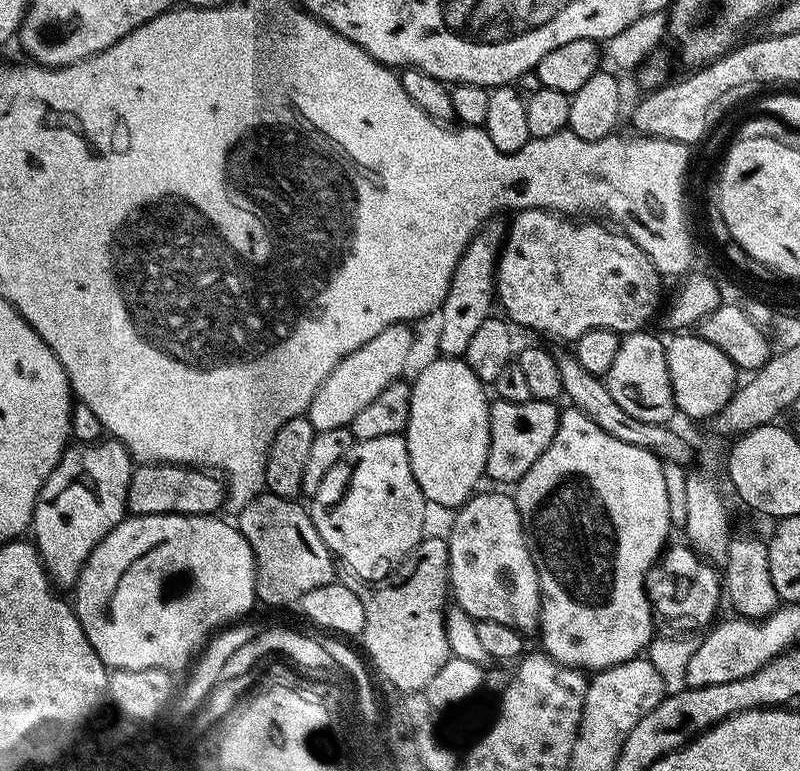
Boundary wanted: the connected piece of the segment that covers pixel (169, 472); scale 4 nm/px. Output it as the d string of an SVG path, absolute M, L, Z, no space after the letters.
M140 464L133 467L128 487L128 512L133 516L211 516L226 504L226 484L219 475L183 464Z

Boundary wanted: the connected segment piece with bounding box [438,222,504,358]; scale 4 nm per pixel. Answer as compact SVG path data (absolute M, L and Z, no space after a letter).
M490 222L478 231L459 258L458 266L451 278L448 295L443 300L438 313L442 318L440 333L440 353L448 358L460 358L474 338L475 331L482 322L488 320L495 303L495 270L499 261L499 244L504 236L504 228L497 222Z

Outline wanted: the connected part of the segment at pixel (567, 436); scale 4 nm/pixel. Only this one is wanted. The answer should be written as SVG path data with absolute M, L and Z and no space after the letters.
M568 406L560 413L560 425L542 458L526 470L526 474L514 485L514 499L518 506L520 521L524 527L524 536L528 539L528 549L538 574L540 583L540 627L538 637L542 643L543 651L553 656L560 664L581 670L599 670L613 668L627 660L637 659L647 649L648 643L654 638L652 624L654 613L652 604L648 601L648 589L644 583L648 571L655 566L669 543L668 531L673 531L674 525L670 522L670 501L666 499L666 478L664 477L664 464L659 456L650 450L642 450L642 446L629 446L627 442L618 442L618 438L606 434L598 422L594 422L582 410Z

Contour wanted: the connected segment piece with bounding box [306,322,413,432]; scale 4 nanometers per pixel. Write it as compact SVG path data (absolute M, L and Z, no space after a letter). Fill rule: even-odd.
M404 322L386 326L382 334L374 334L366 346L358 346L358 350L346 354L346 358L342 358L338 366L330 370L322 386L318 386L318 394L314 394L306 413L316 432L349 427L354 414L362 411L375 396L382 394L390 382L403 377L412 333L413 329Z

